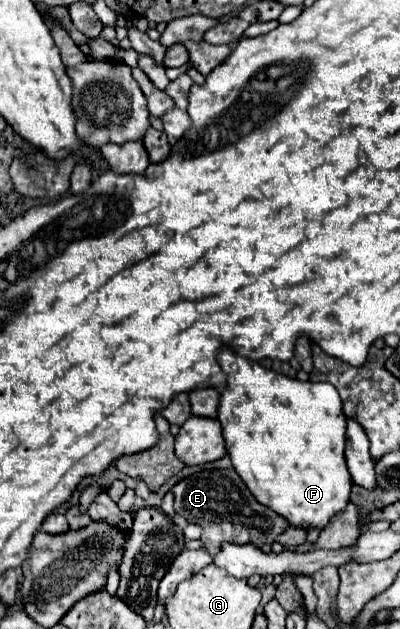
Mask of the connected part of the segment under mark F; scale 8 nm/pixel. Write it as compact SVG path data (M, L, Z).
M221 350L219 364L227 374L227 388L221 392L221 402L219 402L219 422L223 426L227 454L233 462L235 472L247 484L247 488L257 498L257 502L283 516L291 526L305 530L307 528L323 530L335 514L345 510L353 482L369 490L377 488L375 460L369 454L369 440L363 428L355 420L347 422L347 418L343 416L343 404L339 400L339 394L331 384L299 382L281 376L273 370L265 370L257 362L237 356L231 350Z

